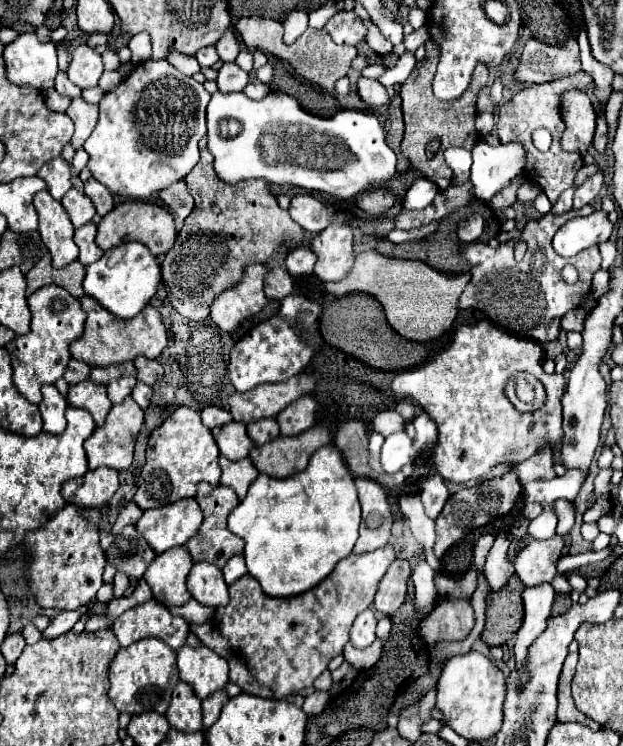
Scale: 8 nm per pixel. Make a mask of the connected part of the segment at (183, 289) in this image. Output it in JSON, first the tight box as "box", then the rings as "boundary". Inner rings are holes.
{"box":[162,137,302,321],"boundary":[[[208,137],[200,139],[200,161],[186,175],[188,189],[194,197],[194,211],[184,221],[174,247],[162,261],[162,281],[168,301],[176,311],[194,321],[208,317],[212,297],[236,285],[242,269],[250,263],[266,263],[280,245],[296,249],[302,245],[302,227],[278,207],[270,193],[268,181],[246,179],[240,183],[224,183],[214,171],[214,157],[206,145]]]}

